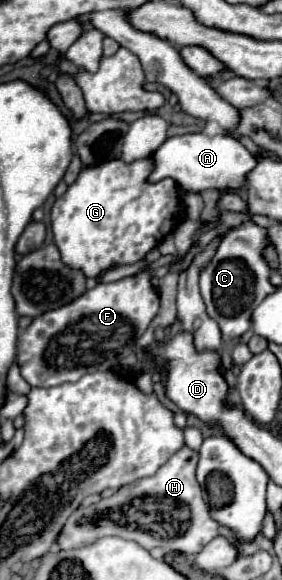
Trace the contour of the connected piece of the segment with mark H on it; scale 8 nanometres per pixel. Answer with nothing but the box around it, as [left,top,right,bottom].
[58,446,220,556]

